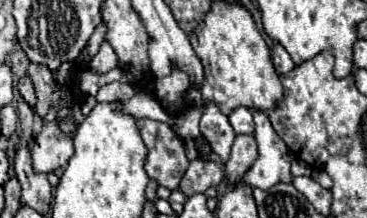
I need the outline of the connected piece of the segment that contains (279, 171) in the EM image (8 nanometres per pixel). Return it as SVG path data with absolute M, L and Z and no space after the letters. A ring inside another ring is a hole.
M253 111L255 119L255 137L259 145L257 161L241 175L241 181L259 187L263 191L271 189L275 183L293 183L291 175L291 157L287 145L275 135L267 113Z

